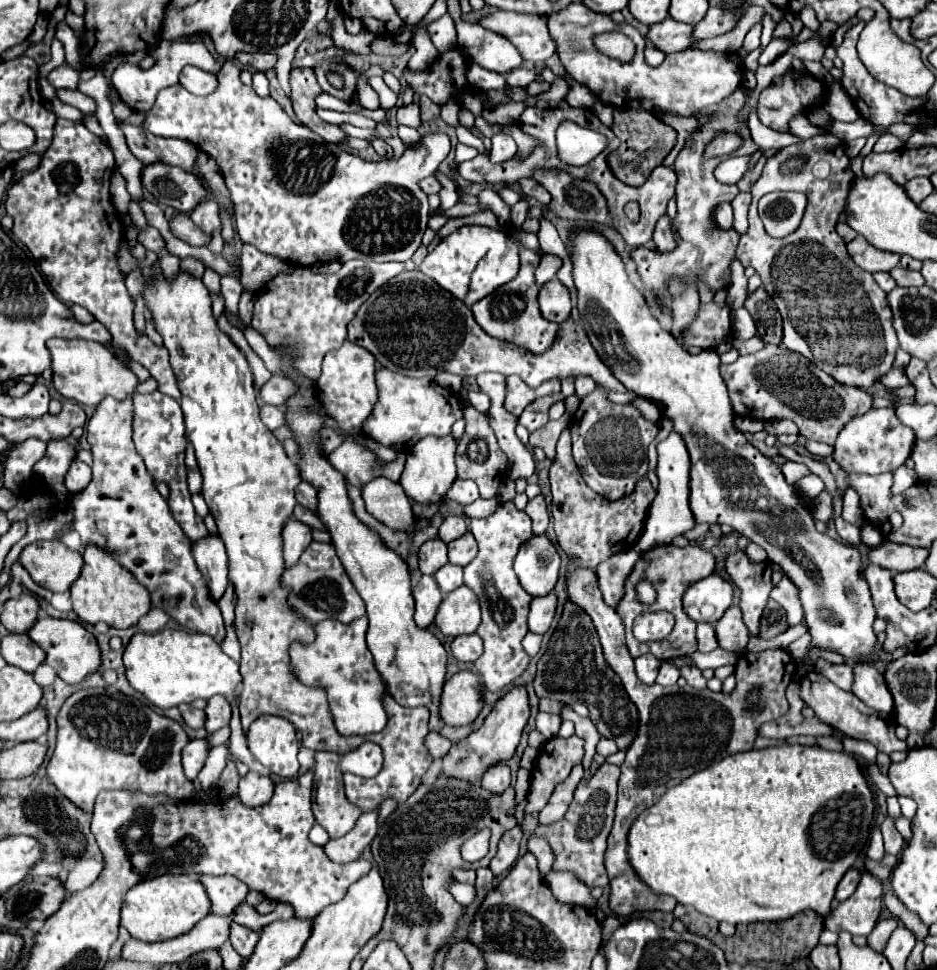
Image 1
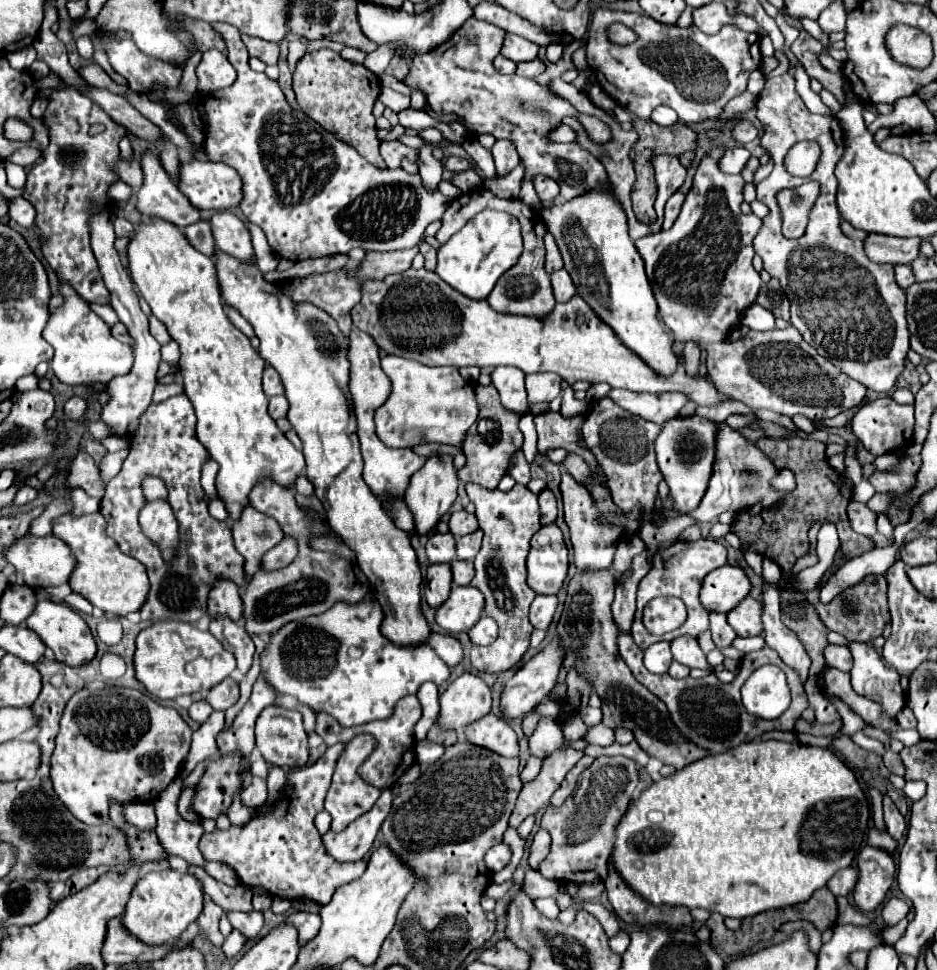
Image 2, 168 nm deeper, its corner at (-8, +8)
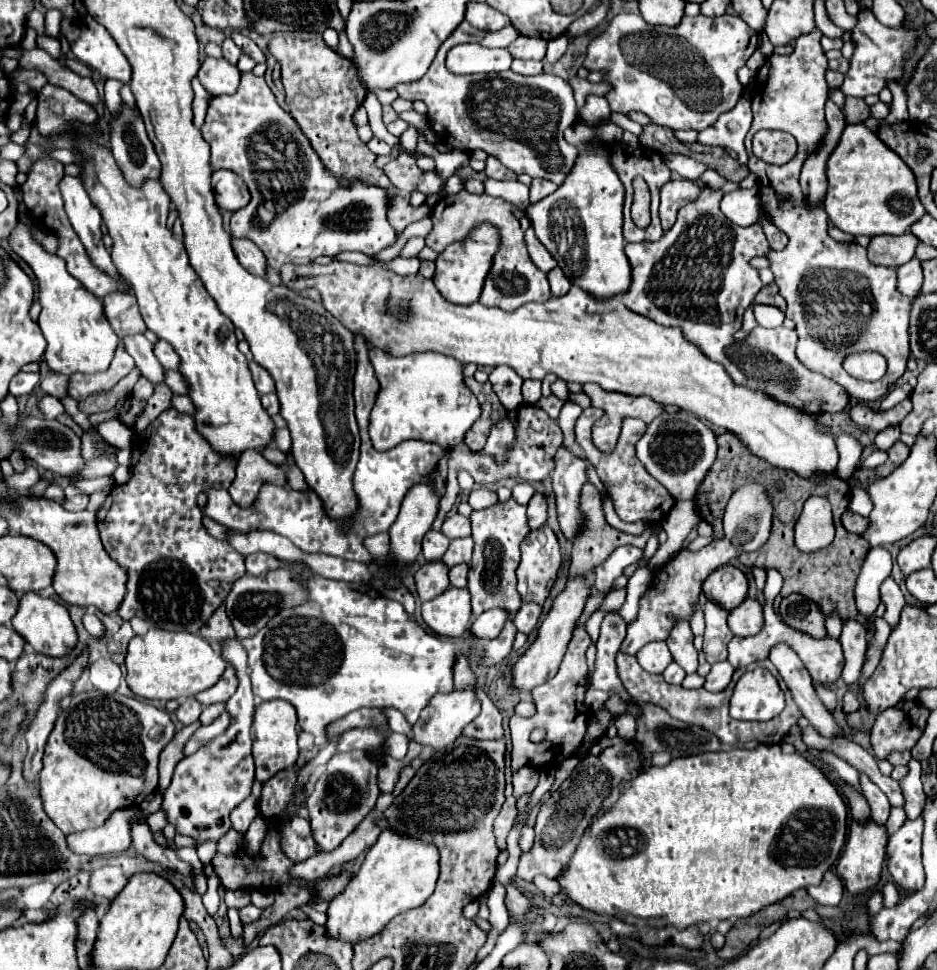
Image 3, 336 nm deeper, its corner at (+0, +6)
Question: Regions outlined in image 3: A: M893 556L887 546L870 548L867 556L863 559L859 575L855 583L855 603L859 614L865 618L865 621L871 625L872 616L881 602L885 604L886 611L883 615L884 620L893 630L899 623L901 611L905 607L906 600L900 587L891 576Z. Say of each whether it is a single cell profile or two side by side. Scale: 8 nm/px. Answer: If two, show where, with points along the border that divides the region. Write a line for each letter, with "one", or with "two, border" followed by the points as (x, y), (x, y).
A: two, border (890, 576), (878, 588), (878, 594), (882, 601)

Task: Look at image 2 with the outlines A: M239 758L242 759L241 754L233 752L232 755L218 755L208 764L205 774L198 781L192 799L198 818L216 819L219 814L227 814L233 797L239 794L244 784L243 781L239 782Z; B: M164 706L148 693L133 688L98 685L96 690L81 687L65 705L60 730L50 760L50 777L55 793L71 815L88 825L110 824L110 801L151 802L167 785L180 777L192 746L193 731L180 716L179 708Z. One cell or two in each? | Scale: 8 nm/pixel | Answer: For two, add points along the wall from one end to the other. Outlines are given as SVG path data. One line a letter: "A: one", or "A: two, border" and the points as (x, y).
A: one
B: one

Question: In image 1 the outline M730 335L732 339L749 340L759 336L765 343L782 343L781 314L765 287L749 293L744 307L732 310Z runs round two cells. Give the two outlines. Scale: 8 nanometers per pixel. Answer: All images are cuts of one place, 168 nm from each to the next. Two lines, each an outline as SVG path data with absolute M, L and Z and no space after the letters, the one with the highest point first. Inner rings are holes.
M765 287L757 288L748 294L744 308L749 311L757 325L758 336L765 343L782 343L783 327L779 309Z
M746 308L732 310L730 335L732 339L739 340L749 340L753 336L758 336L757 325Z

